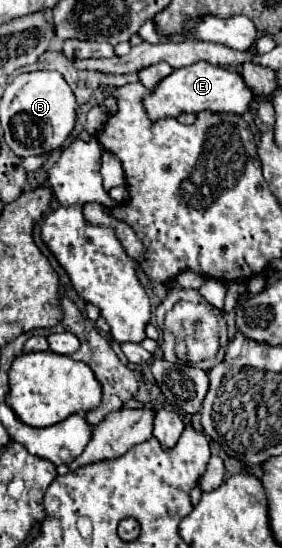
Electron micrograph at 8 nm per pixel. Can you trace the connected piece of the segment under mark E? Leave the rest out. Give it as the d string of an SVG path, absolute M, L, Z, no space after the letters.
M197 62L185 68L175 70L171 76L163 78L159 86L151 92L151 96L145 98L145 108L151 120L167 118L167 116L179 116L181 112L197 114L201 110L213 110L213 112L233 112L233 114L245 114L253 106L253 92L245 84L243 76L231 68L213 66L209 62Z

